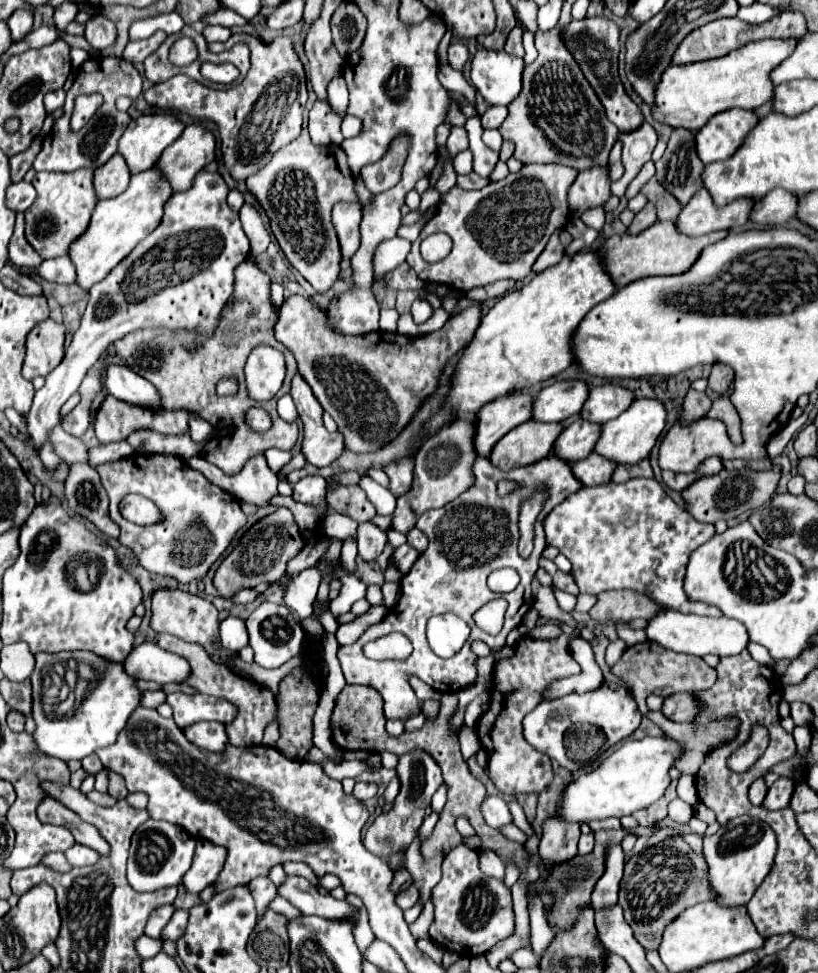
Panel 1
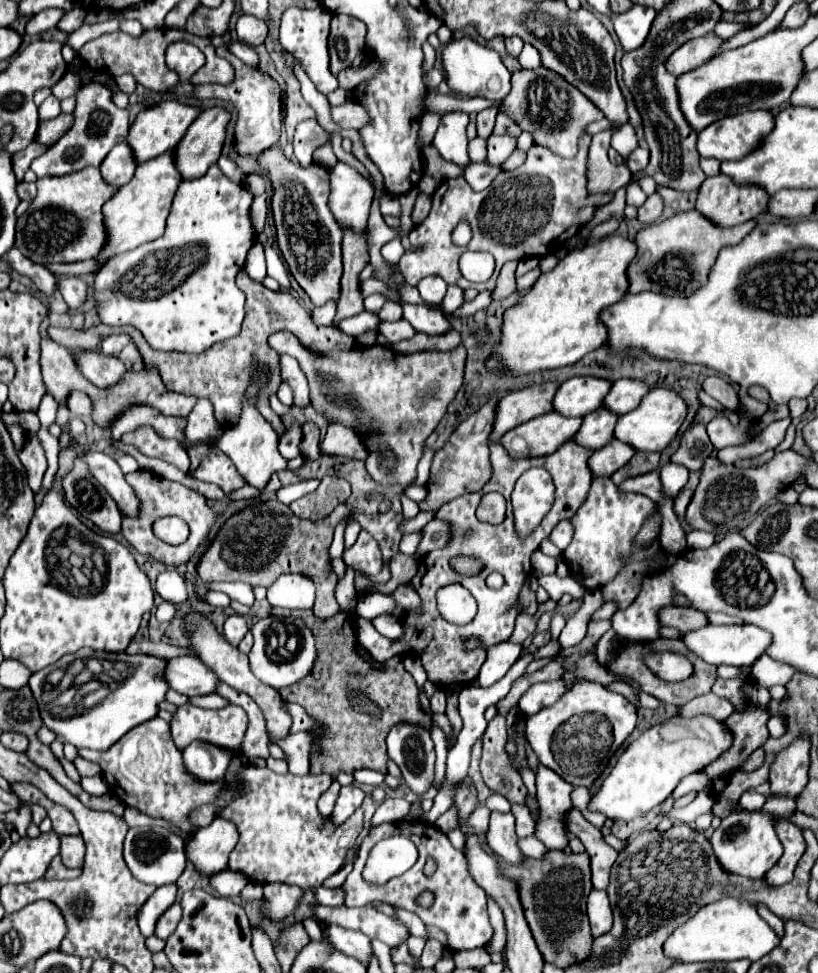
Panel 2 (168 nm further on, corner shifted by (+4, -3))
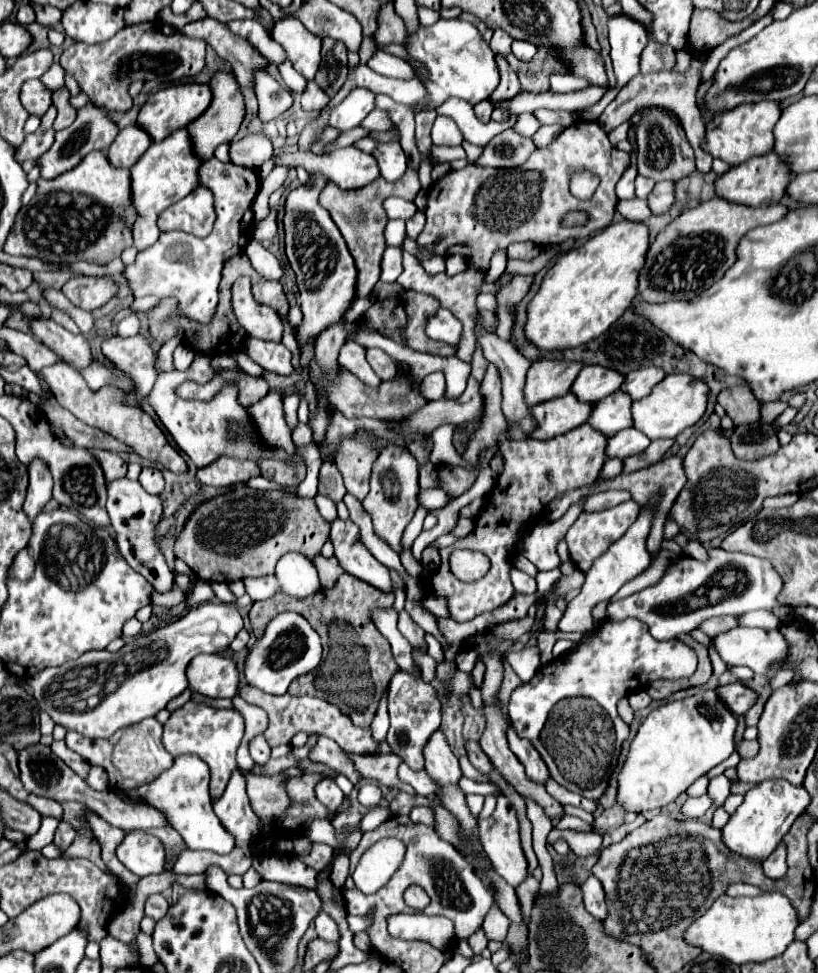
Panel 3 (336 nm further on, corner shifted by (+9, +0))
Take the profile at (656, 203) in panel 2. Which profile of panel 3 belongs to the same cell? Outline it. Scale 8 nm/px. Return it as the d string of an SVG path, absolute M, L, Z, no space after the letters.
M657 182L653 192L649 194L649 208L653 214L663 214L675 202L675 184L673 182Z

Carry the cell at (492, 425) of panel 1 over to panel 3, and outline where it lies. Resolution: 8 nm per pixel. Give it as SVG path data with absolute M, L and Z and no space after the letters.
M551 358L535 360L527 372L525 382L527 404L535 406L539 402L567 394L583 366L585 366L583 362L573 360L551 360Z

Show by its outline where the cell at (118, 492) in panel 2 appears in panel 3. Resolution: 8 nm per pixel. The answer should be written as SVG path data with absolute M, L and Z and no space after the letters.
M119 478L115 482L107 484L107 512L111 516L111 526L115 528L117 536L117 548L121 558L135 570L139 572L157 592L169 592L175 586L173 580L173 572L169 570L163 552L155 540L155 530L157 524L163 518L163 504L159 496L151 496L149 492L143 490L143 486L139 482L133 482L129 478Z

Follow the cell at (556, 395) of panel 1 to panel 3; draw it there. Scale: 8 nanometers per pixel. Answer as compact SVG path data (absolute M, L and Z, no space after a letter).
M585 366L579 372L571 392L575 392L575 396L583 402L599 402L619 390L623 382L625 376L617 370L607 370L605 366Z

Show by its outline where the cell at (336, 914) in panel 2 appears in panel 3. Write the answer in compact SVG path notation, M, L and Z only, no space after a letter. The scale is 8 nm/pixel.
M423 912L397 914L389 920L389 934L401 940L429 942L437 950L449 950L455 942L453 922L443 916L427 916Z

